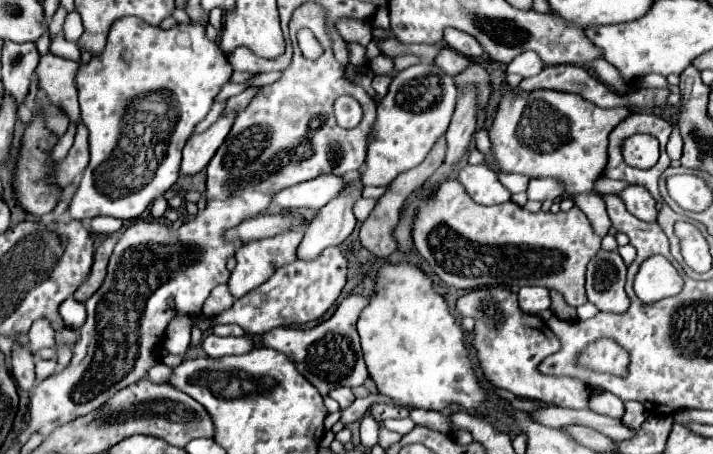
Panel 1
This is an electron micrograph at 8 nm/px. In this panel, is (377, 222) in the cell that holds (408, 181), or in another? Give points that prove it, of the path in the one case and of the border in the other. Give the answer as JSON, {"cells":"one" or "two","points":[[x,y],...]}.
{"cells":"one","points":[[388,205]]}

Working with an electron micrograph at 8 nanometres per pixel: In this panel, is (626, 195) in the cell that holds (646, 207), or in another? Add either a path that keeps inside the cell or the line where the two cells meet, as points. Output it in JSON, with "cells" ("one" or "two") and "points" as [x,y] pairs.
{"cells":"one","points":[[640,201]]}

